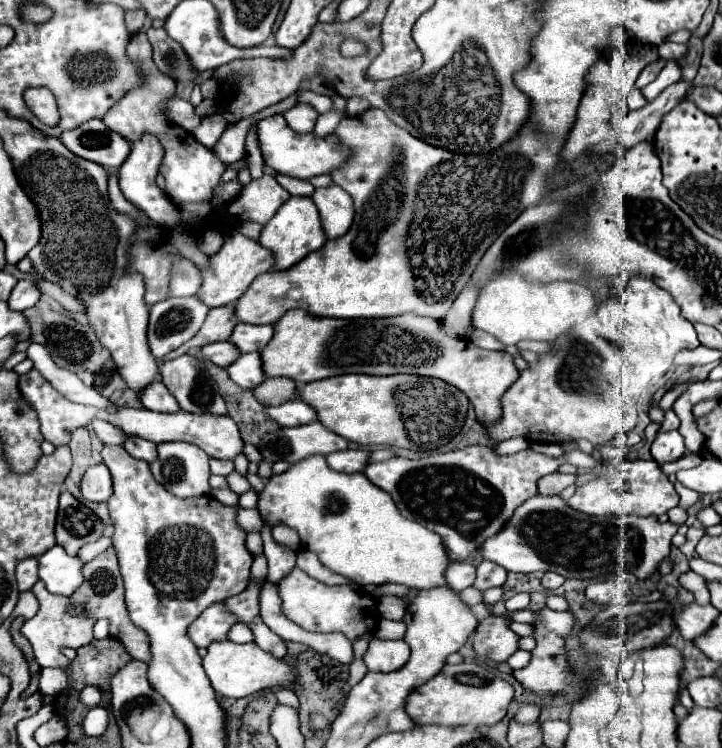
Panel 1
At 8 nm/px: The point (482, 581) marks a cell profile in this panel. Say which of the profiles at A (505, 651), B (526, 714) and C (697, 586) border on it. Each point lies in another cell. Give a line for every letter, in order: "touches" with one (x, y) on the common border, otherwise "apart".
A: apart
B: apart
C: apart

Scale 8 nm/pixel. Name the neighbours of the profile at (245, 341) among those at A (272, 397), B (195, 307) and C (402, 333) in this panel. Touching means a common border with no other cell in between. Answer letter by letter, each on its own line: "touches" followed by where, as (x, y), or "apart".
A: apart
B: apart
C: touches (269, 339)

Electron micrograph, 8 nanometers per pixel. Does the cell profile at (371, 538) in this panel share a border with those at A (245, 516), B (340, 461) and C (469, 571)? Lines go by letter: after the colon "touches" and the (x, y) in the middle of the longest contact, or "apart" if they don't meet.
A: touches (259, 512)
B: touches (339, 471)
C: touches (443, 573)

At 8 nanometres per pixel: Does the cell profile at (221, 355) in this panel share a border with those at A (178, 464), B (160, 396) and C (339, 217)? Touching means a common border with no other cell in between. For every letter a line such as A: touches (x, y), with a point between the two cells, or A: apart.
A: apart
B: apart
C: apart

